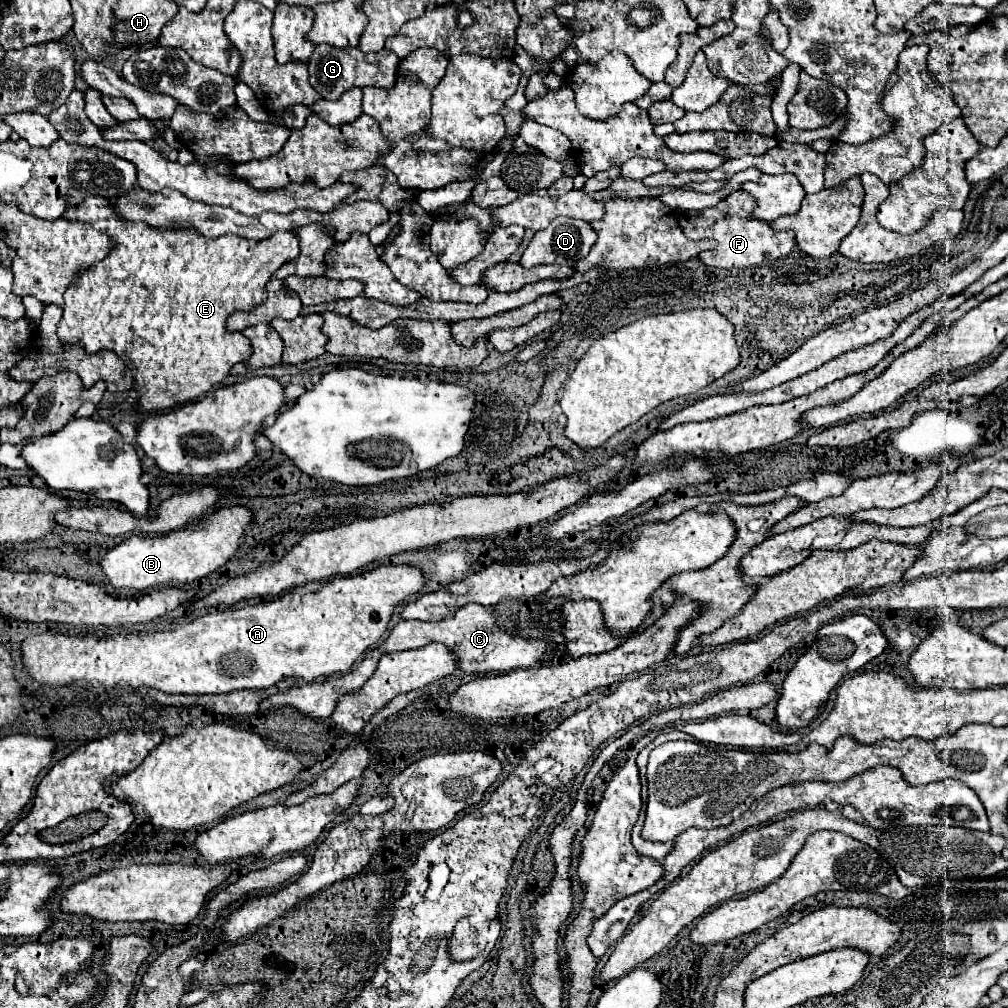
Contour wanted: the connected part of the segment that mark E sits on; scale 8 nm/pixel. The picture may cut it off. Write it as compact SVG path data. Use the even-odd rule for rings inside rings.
M90 197L84 203L80 203L78 207L70 205L66 215L66 219L82 219L84 223L94 223L94 227L98 227L100 231L106 231L108 235L112 235L118 243L116 247L110 251L110 255L106 259L102 259L102 263L96 263L94 267L90 267L88 271L82 271L82 275L78 275L74 287L70 287L70 291L66 291L64 295L64 315L62 321L58 325L58 339L64 347L74 345L74 343L82 343L82 349L88 355L98 353L100 349L110 349L114 351L124 365L132 371L134 375L134 385L132 389L138 393L138 409L142 411L158 411L158 409L172 409L176 405L184 405L188 401L192 401L194 397L204 395L206 391L210 391L214 385L218 385L228 373L230 369L240 363L240 361L248 361L252 355L252 347L250 341L242 335L242 333L230 333L226 331L226 317L232 315L234 311L252 311L258 303L262 303L262 299L266 299L266 283L270 281L270 277L290 259L298 257L298 239L294 239L294 233L290 231L278 231L278 235L272 235L270 239L264 239L262 243L258 241L248 241L248 239L238 239L238 235L222 235L218 239L202 239L200 235L196 235L194 231L158 231L152 227L140 225L140 223L126 223L126 219L118 219L114 207L104 201L102 197Z

